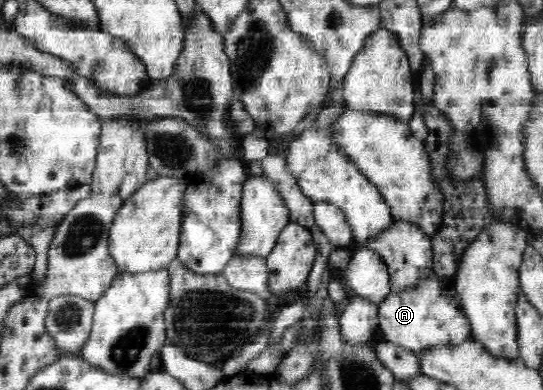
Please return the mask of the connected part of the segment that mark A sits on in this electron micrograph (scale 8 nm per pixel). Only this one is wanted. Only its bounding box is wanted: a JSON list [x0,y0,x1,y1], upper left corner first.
[379,276,472,353]

